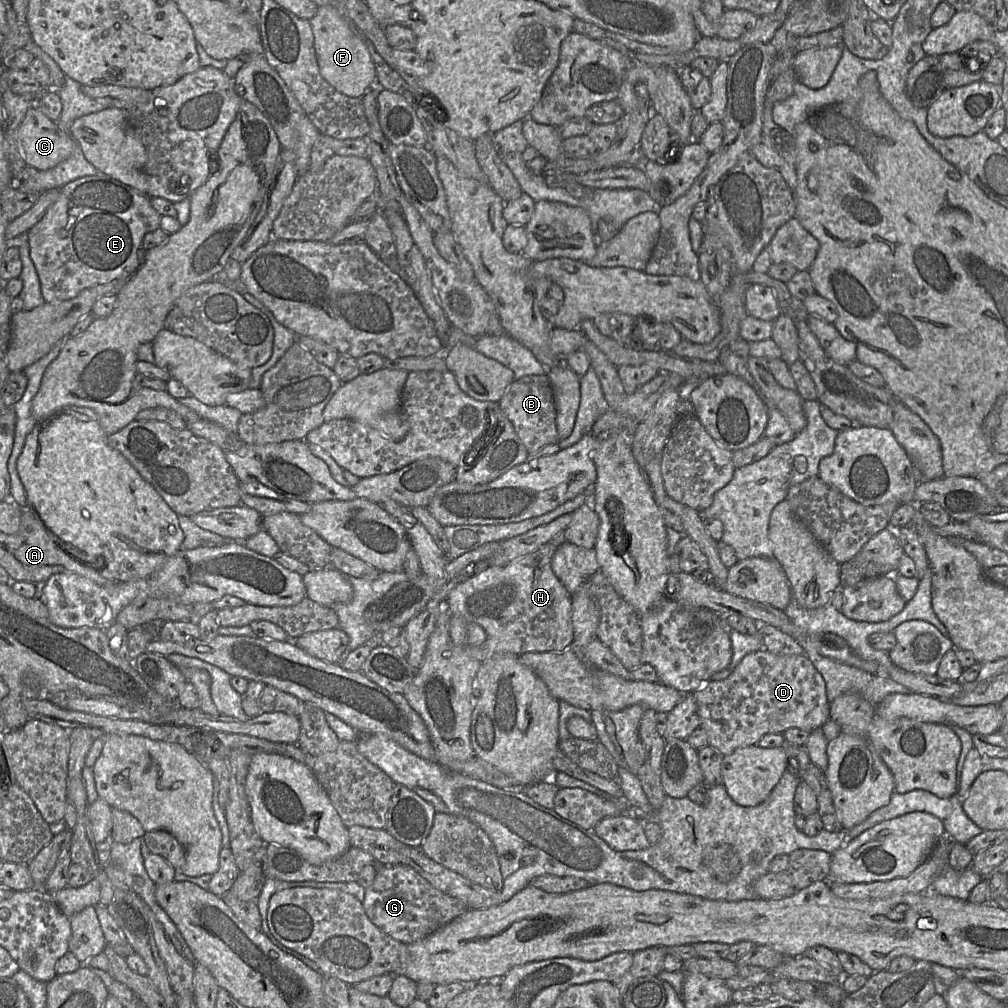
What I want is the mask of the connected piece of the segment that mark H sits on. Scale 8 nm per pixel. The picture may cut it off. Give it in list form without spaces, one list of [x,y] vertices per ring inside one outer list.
[[[586,502],[573,512],[573,518],[568,527],[551,541],[529,554],[512,560],[505,566],[488,566],[453,588],[448,593],[444,604],[451,615],[461,617],[468,623],[476,623],[486,632],[486,639],[479,646],[457,645],[466,646],[467,654],[481,662],[498,654],[519,656],[526,652],[561,652],[569,649],[574,638],[572,597],[553,573],[552,558],[558,547],[566,542],[587,549],[594,548],[599,525],[599,516],[592,508],[592,504]]]

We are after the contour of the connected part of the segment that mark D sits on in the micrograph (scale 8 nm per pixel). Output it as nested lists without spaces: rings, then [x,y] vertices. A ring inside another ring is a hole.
[[[764,649],[749,653],[727,678],[710,680],[693,694],[701,720],[700,727],[707,733],[708,745],[724,756],[738,748],[757,745],[766,734],[782,734],[790,728],[811,733],[830,719],[825,681],[805,654],[777,655]]]

